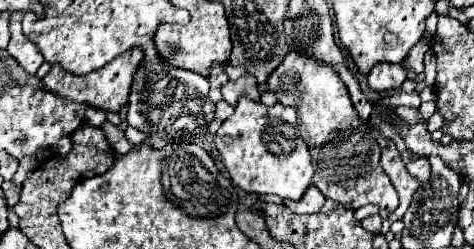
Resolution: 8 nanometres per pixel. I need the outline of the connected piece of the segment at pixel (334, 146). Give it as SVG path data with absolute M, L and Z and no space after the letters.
M290 52L268 78L268 88L284 106L296 108L298 130L302 140L310 146L314 160L316 172L312 182L326 198L354 210L376 204L388 214L398 208L398 194L380 166L380 146L374 130L356 114L348 90L334 68L314 60L314 56Z

